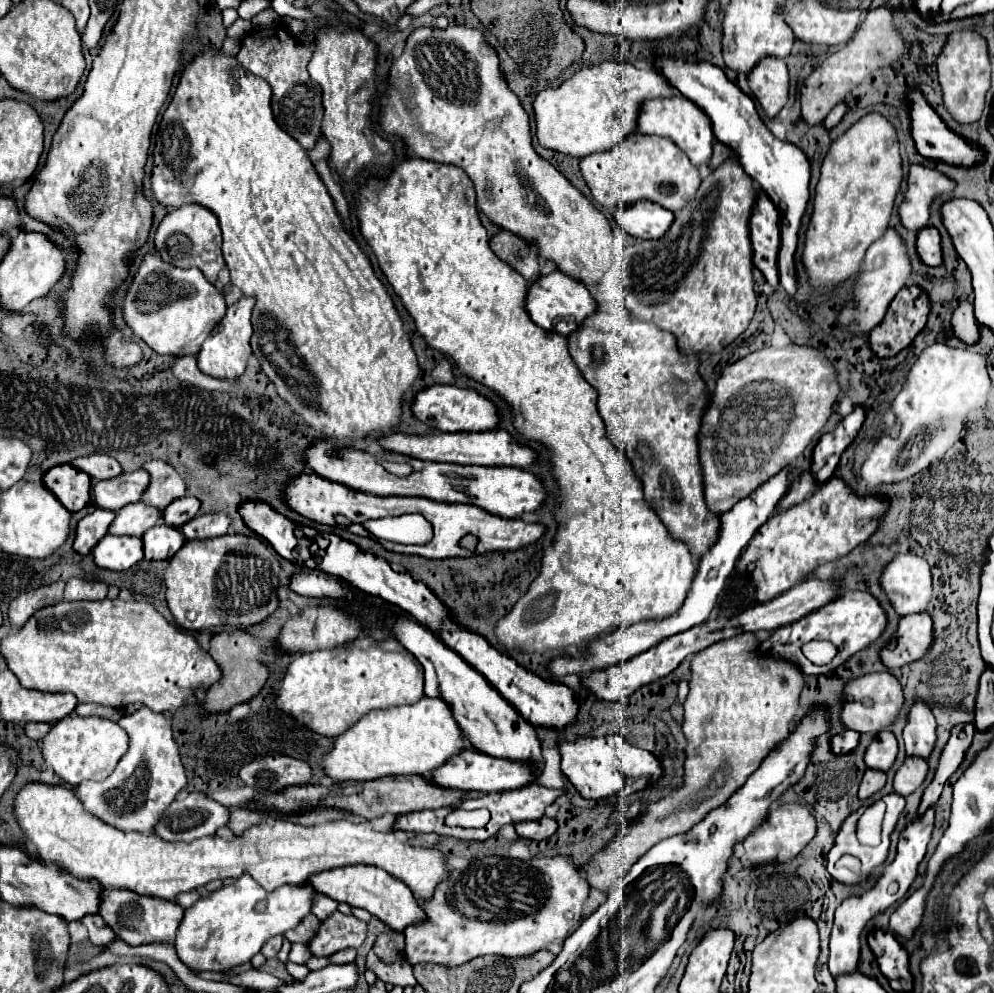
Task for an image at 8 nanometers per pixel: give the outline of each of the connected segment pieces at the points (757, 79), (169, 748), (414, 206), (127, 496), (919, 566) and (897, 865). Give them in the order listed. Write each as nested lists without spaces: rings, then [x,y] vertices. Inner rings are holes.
[[[766,57],[748,75],[752,95],[768,117],[776,117],[788,101],[788,69],[784,59]]]
[[[140,707],[132,715],[124,715],[118,725],[130,737],[126,755],[122,761],[118,761],[110,777],[100,783],[84,781],[78,785],[76,795],[90,813],[98,815],[112,827],[118,827],[122,831],[154,833],[158,817],[176,799],[182,787],[186,787],[186,775],[180,763],[178,745],[172,737],[172,719],[164,717],[162,713],[154,713],[148,707]]]
[[[404,159],[400,165],[396,165],[386,177],[370,177],[366,179],[358,193],[356,193],[356,217],[358,217],[358,225],[360,225],[360,233],[366,239],[366,243],[372,247],[378,265],[382,269],[382,273],[386,275],[388,283],[392,285],[394,293],[402,299],[402,305],[406,307],[406,311],[410,313],[410,317],[416,323],[418,333],[426,339],[426,343],[430,347],[434,347],[436,351],[448,355],[454,359],[456,367],[460,373],[464,373],[466,377],[486,385],[488,389],[492,389],[496,395],[500,395],[506,405],[512,409],[512,425],[514,429],[532,441],[542,443],[548,451],[550,451],[550,465],[552,465],[552,477],[558,483],[560,489],[560,503],[554,509],[554,521],[558,521],[558,531],[554,535],[554,541],[548,549],[544,549],[542,555],[542,569],[540,575],[530,583],[528,593],[522,595],[518,599],[518,603],[514,605],[514,609],[496,623],[496,637],[498,641],[506,647],[506,649],[520,649],[520,651],[548,651],[548,649],[558,649],[558,651],[566,651],[566,647],[570,645],[584,645],[590,643],[614,629],[620,629],[624,625],[632,625],[638,621],[646,621],[646,619],[664,619],[672,613],[676,613],[684,599],[686,593],[692,585],[694,573],[696,573],[696,565],[692,561],[692,553],[686,547],[686,543],[670,537],[668,529],[664,527],[664,523],[660,521],[660,517],[656,515],[656,511],[646,503],[644,493],[642,493],[642,481],[638,481],[634,467],[630,465],[628,457],[606,437],[604,431],[604,421],[598,413],[596,407],[596,391],[594,387],[580,375],[580,371],[576,369],[576,363],[572,361],[568,347],[566,347],[566,337],[558,335],[558,333],[550,333],[538,325],[534,325],[530,321],[530,317],[526,315],[524,309],[524,299],[526,299],[526,281],[514,273],[514,269],[510,269],[510,265],[506,265],[502,259],[498,259],[490,245],[488,245],[488,233],[480,223],[478,217],[478,209],[476,209],[476,195],[474,195],[474,187],[472,181],[468,179],[468,175],[454,165],[442,165],[442,163],[434,163],[434,161],[426,161],[426,159]]]
[[[138,469],[132,473],[122,473],[110,481],[96,481],[92,497],[98,507],[118,511],[130,503],[140,501],[148,485],[150,485],[150,473]]]
[[[898,555],[882,569],[880,585],[898,615],[922,613],[932,595],[930,565],[916,555]]]
[[[934,807],[926,809],[924,815],[916,815],[914,819],[908,821],[908,825],[904,827],[904,831],[900,833],[900,841],[896,847],[896,857],[894,861],[884,869],[884,873],[880,875],[880,879],[876,881],[876,885],[870,891],[864,891],[862,895],[854,895],[854,897],[846,897],[838,907],[836,907],[836,915],[834,915],[834,927],[832,927],[832,935],[830,935],[830,955],[828,955],[828,969],[834,977],[842,975],[842,973],[854,973],[858,969],[858,959],[860,959],[860,933],[864,929],[864,925],[878,915],[880,911],[884,911],[886,907],[890,907],[892,903],[900,901],[910,883],[916,877],[916,869],[918,863],[922,861],[924,853],[926,853],[926,845],[930,841],[930,833],[934,827]]]

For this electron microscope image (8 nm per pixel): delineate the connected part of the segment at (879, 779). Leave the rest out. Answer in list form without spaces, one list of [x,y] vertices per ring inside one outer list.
[[[866,769],[864,771],[864,777],[862,777],[862,783],[860,783],[860,791],[858,791],[858,797],[860,799],[866,799],[870,797],[872,793],[880,791],[886,783],[886,773],[882,771],[876,771],[876,769]]]

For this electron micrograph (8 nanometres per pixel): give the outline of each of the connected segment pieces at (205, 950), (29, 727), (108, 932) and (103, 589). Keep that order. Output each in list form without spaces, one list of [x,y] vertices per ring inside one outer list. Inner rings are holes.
[[[242,875],[232,885],[202,897],[184,911],[174,941],[178,959],[192,973],[218,973],[238,967],[250,961],[270,937],[294,929],[310,913],[312,895],[314,889],[300,885],[282,885],[280,889],[266,891],[250,875]]]
[[[26,723],[26,725],[24,725],[24,731],[26,731],[26,735],[28,735],[30,739],[40,741],[40,739],[44,739],[44,735],[50,731],[50,725],[46,725],[46,723]]]
[[[86,915],[84,919],[80,919],[84,923],[84,927],[88,929],[90,941],[98,947],[106,947],[114,941],[114,931],[106,925],[106,921],[100,915]]]
[[[70,579],[66,583],[64,601],[102,601],[108,593],[108,585],[102,581]]]

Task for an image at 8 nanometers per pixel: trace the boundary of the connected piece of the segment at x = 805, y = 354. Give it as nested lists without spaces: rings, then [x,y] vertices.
[[[766,347],[728,365],[716,381],[698,433],[708,509],[718,515],[730,511],[758,485],[794,463],[832,415],[838,393],[834,367],[812,347]]]

